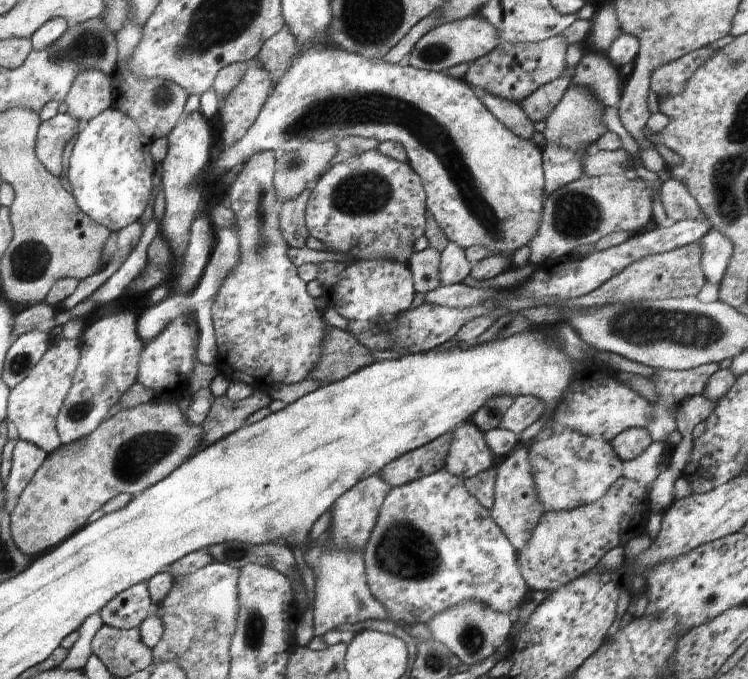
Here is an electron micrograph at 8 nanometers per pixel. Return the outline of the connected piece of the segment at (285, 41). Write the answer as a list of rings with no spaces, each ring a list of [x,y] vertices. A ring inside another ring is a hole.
[[[287,26],[266,42],[263,49],[257,55],[261,65],[271,74],[273,86],[287,73],[289,62],[297,54],[299,49],[295,44],[295,36],[291,34]]]

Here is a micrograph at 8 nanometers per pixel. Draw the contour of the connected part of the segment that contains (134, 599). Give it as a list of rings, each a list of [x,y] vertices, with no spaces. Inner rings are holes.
[[[143,581],[112,598],[100,612],[104,624],[118,629],[139,628],[154,606],[148,586],[148,581]]]

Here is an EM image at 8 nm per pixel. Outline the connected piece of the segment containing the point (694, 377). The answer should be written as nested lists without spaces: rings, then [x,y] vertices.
[[[709,363],[698,366],[694,369],[684,371],[674,371],[669,369],[656,369],[654,374],[650,377],[654,384],[654,391],[657,397],[654,406],[655,416],[651,422],[645,427],[645,430],[650,432],[652,440],[661,443],[663,446],[668,444],[668,436],[676,430],[675,413],[688,398],[703,395],[708,388],[710,379],[720,370],[718,363]]]

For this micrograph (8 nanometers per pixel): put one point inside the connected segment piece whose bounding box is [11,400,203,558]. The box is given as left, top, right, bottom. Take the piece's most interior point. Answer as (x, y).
(139, 447)

